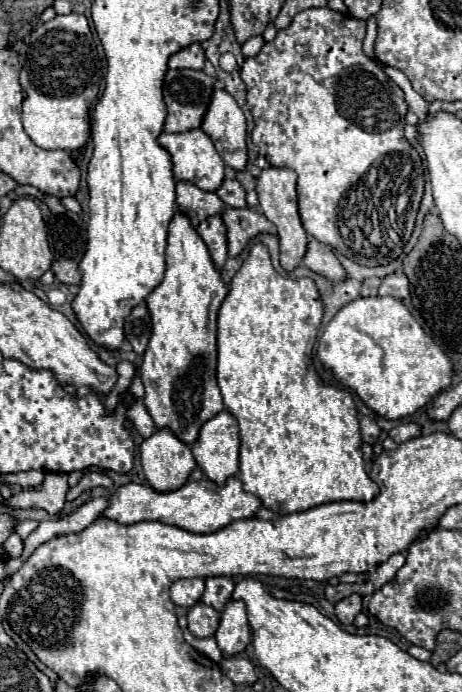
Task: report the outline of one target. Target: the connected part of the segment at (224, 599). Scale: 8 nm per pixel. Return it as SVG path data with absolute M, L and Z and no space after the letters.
M225 576L207 578L205 582L207 582L207 586L205 586L205 594L203 594L201 600L203 600L207 606L213 606L217 612L221 612L223 606L231 600L235 582L233 582L231 578L225 578Z

